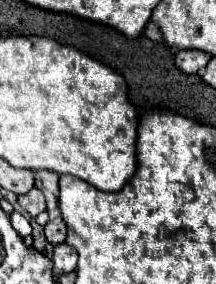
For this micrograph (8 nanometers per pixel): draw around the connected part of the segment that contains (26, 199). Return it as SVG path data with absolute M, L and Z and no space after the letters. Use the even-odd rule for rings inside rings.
M33 187L27 195L19 195L19 205L31 217L37 217L41 211L45 211L45 197L37 187Z

